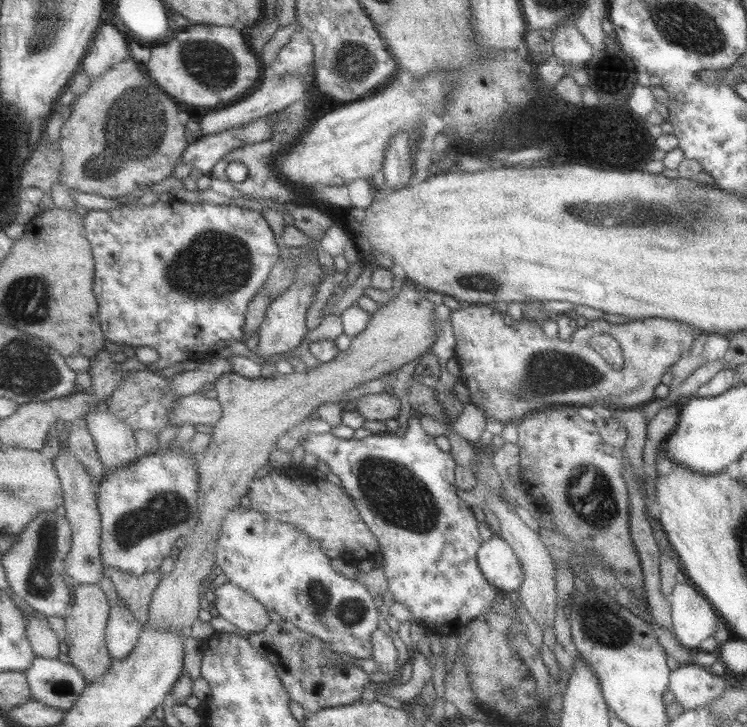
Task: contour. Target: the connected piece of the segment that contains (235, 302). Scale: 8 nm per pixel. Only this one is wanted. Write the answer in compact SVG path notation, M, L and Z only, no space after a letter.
M141 199L140 201L125 201L125 205L121 206L120 208L115 208L114 210L91 210L89 213L85 215L85 225L87 226L87 235L89 236L89 239L92 241L93 244L93 251L95 252L95 257L97 260L97 277L96 277L96 294L99 298L100 304L101 304L101 315L100 319L103 322L103 329L105 330L105 334L107 335L107 338L113 341L114 343L120 344L127 344L132 347L138 347L140 346L150 346L154 347L157 352L160 354L160 360L156 361L152 368L156 371L161 370L162 368L170 368L170 366L174 366L176 362L183 363L186 360L194 360L198 362L205 362L209 358L212 358L216 356L216 346L220 344L220 342L224 342L224 340L238 340L242 341L244 340L245 336L245 326L247 323L247 314L249 313L249 310L251 309L251 304L254 298L256 298L256 295L259 293L260 290L262 290L266 283L270 280L270 277L272 276L272 272L274 272L274 269L276 266L278 266L278 263L282 259L282 251L275 249L274 244L274 230L272 230L272 226L268 224L268 220L266 220L266 216L262 214L261 212L251 210L250 208L243 208L238 205L219 205L219 204L212 204L210 202L204 202L200 204L190 204L183 202L181 200L178 200L176 202L161 202L159 200L154 199Z

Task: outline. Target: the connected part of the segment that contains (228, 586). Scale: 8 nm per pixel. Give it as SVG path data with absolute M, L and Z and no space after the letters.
M229 581L215 591L219 614L231 620L244 632L261 633L271 625L268 607L242 586Z

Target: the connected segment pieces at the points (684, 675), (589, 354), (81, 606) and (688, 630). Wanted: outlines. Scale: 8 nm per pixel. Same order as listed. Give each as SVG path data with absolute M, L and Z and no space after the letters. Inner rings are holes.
M694 662L679 666L671 672L668 697L678 701L685 710L708 705L718 698L729 683L724 676L716 676L708 668L700 667Z
M464 304L461 309L454 310L451 322L457 339L456 356L463 366L463 379L470 388L472 402L485 410L488 422L500 420L505 425L518 422L529 413L539 413L554 406L591 406L594 402L602 402L612 409L640 408L655 399L655 388L661 384L666 368L672 367L685 352L691 350L698 337L696 330L685 322L646 317L623 324L588 320L586 326L578 327L566 342L558 335L547 337L539 319L530 322L523 318L518 324L511 324L506 313L489 304ZM600 334L608 334L619 342L625 367L620 370L610 368L588 345L592 336Z
M81 584L74 588L76 594L73 611L66 618L66 643L69 647L69 657L73 666L87 676L87 681L91 685L106 677L108 671L115 665L115 658L112 656L107 638L108 627L111 621L113 603L109 594L102 586Z
M691 582L676 583L670 597L673 633L686 648L699 648L706 638L713 636L717 623L722 620L712 603Z

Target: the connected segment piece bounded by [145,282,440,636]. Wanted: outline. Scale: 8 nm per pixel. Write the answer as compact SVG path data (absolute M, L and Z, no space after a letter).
M407 282L398 296L387 304L382 304L380 310L373 314L368 328L354 338L347 351L342 351L333 361L321 363L317 367L306 370L305 373L295 372L285 375L279 373L272 378L246 378L234 371L223 374L219 379L216 390L219 400L224 406L224 416L221 423L214 429L214 440L208 453L198 462L201 474L200 491L200 527L190 537L186 547L181 551L179 559L173 571L160 583L151 602L151 620L145 624L145 628L161 626L161 628L173 628L186 635L192 635L194 625L200 620L202 610L202 597L204 596L209 576L217 564L217 548L220 538L223 537L224 522L230 518L229 514L240 504L242 498L249 494L256 474L260 468L270 465L270 456L274 452L282 437L302 425L310 419L314 412L320 413L324 404L343 404L344 396L362 384L376 379L382 379L385 375L395 372L422 356L424 352L430 352L440 334L437 334L435 325L435 306L422 291L415 289L413 283Z

